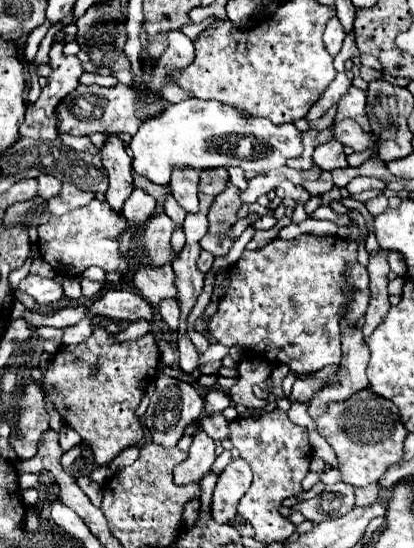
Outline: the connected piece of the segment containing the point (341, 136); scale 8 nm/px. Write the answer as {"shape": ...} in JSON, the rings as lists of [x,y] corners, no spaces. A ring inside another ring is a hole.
{"shape":[[[354,119],[334,121],[334,137],[354,151],[364,151],[366,147],[376,145],[376,137],[372,133],[364,133]]]}

